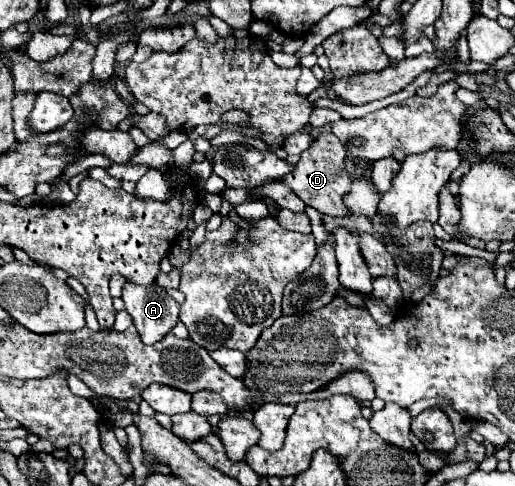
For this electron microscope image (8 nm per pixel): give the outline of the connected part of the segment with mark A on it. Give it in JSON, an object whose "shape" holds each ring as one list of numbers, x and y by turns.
{"shape":[[127,282,123,288,123,302,145,344,163,340,177,324,179,304,157,284,137,286]]}

